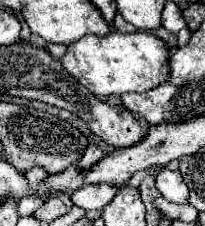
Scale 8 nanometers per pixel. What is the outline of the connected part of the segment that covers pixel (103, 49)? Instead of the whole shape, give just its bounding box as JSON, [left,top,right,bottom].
[60,31,170,97]

